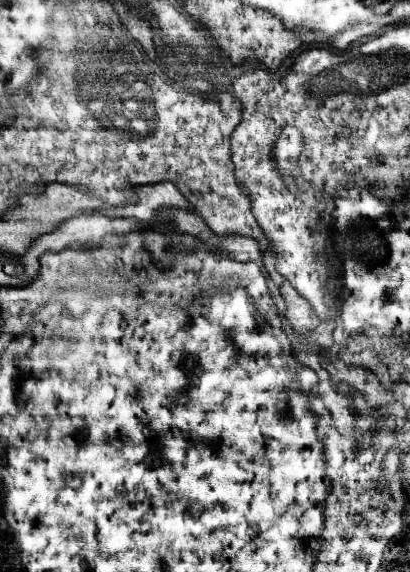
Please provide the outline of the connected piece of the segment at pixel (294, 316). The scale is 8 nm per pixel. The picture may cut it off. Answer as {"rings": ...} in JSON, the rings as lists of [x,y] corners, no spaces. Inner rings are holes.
{"rings":[[[287,282],[281,284],[281,294],[287,302],[287,314],[285,316],[295,330],[303,330],[303,332],[313,330],[319,324],[309,302],[295,288],[291,288]]]}

